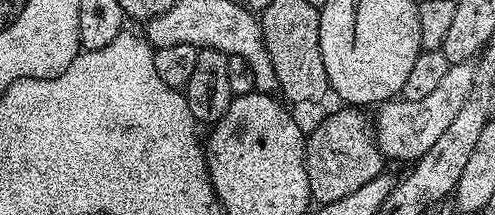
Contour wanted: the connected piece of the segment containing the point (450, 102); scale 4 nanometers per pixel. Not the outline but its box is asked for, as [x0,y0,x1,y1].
[373,61,475,163]

